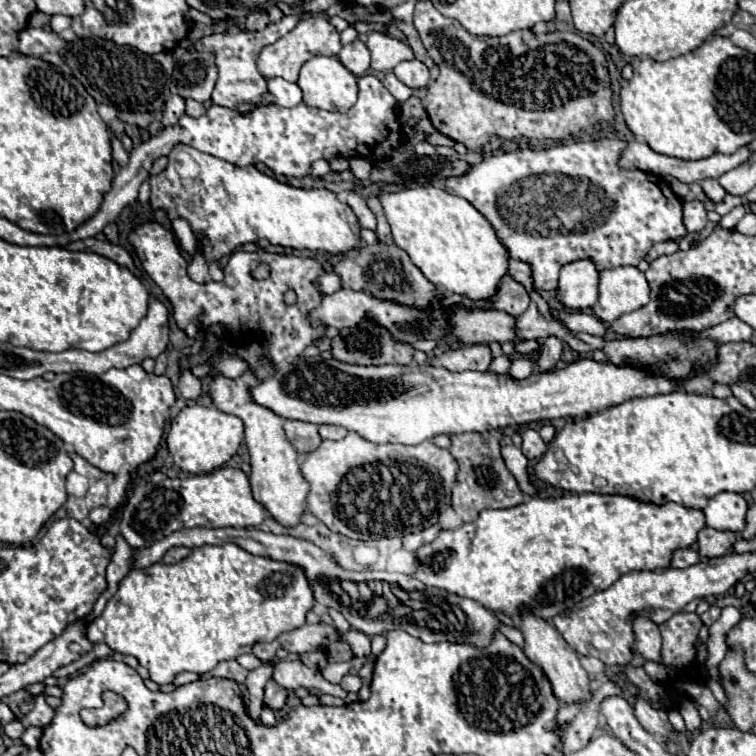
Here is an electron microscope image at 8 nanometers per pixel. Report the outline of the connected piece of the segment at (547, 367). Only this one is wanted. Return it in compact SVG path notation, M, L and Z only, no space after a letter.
M548 337L542 345L542 351L540 351L540 357L536 363L536 371L538 373L552 371L556 367L556 363L560 361L560 355L562 355L562 341L558 341L556 337Z

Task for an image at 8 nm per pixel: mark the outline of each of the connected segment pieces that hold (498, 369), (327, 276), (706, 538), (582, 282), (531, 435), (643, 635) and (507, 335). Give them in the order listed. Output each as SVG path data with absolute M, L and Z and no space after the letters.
M502 355L492 360L489 370L498 374L508 374L510 365L511 359L506 355Z
M334 271L330 273L324 273L320 279L318 279L318 285L322 289L322 293L330 295L330 293L336 293L342 289L342 281L340 281L340 275L336 275Z
M704 527L698 533L698 553L700 557L720 557L726 555L736 541L736 533L722 533L710 527Z
M574 261L560 271L556 299L566 309L588 311L598 301L598 271L592 261Z
M528 429L522 431L522 453L528 457L528 459L540 459L546 451L548 451L548 445L542 441L542 437L538 435L538 431L534 429Z
M636 615L632 619L632 629L634 629L634 639L636 639L636 649L646 657L648 661L658 661L660 663L660 647L662 647L662 637L658 633L658 627L652 619Z
M474 309L474 313L454 313L454 333L462 343L520 343L516 335L516 317L494 311Z

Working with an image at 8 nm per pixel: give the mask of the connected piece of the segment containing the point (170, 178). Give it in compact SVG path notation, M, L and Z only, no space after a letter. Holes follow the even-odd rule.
M176 145L168 159L168 167L148 181L152 189L150 205L152 209L164 207L170 219L184 217L194 233L204 231L208 235L208 245L204 247L208 261L218 261L244 243L256 243L256 237L268 239L272 245L300 251L326 251L332 255L348 253L352 249L358 251L364 245L360 237L360 221L350 205L340 203L338 197L324 187L296 189L260 173L254 165L238 167L188 145ZM178 151L186 151L194 159L198 167L194 177L182 177L178 173Z

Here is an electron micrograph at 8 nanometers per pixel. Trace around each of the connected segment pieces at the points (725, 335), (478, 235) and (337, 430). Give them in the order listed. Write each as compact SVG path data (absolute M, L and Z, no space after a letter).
M734 317L730 321L724 321L722 325L716 325L714 329L706 329L700 333L706 333L706 337L718 337L718 341L722 343L732 343L732 341L748 341L754 335L754 329Z
M432 185L396 193L378 189L374 195L380 199L394 243L410 255L410 261L430 283L470 299L482 299L494 293L500 277L508 271L508 253L490 223L466 199Z
M320 425L320 437L322 439L344 439L346 437L346 429L344 427L336 427L336 425Z

